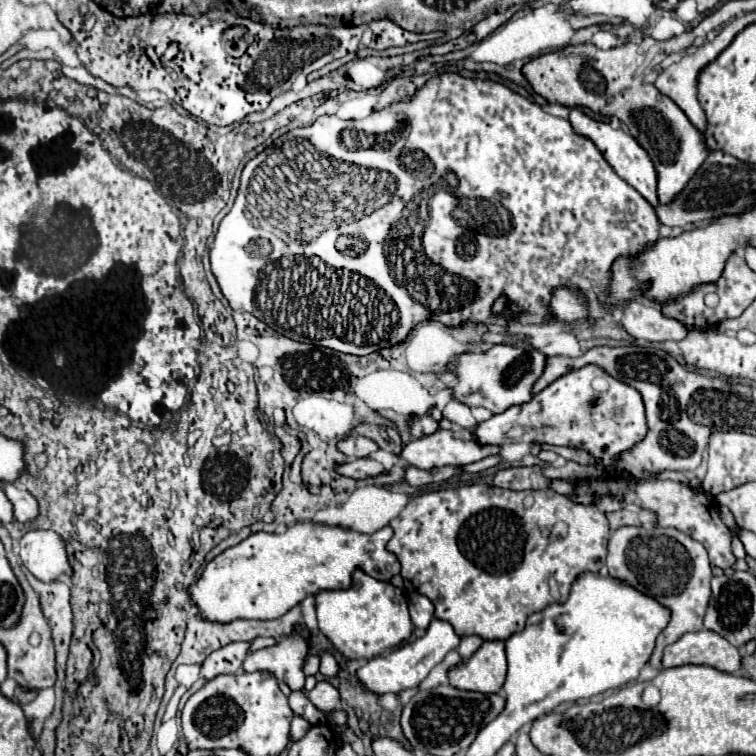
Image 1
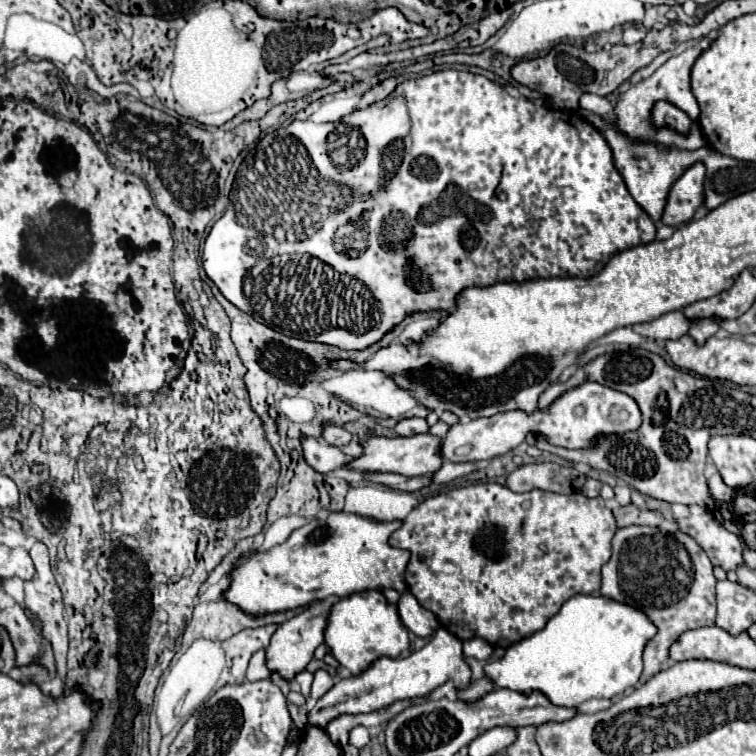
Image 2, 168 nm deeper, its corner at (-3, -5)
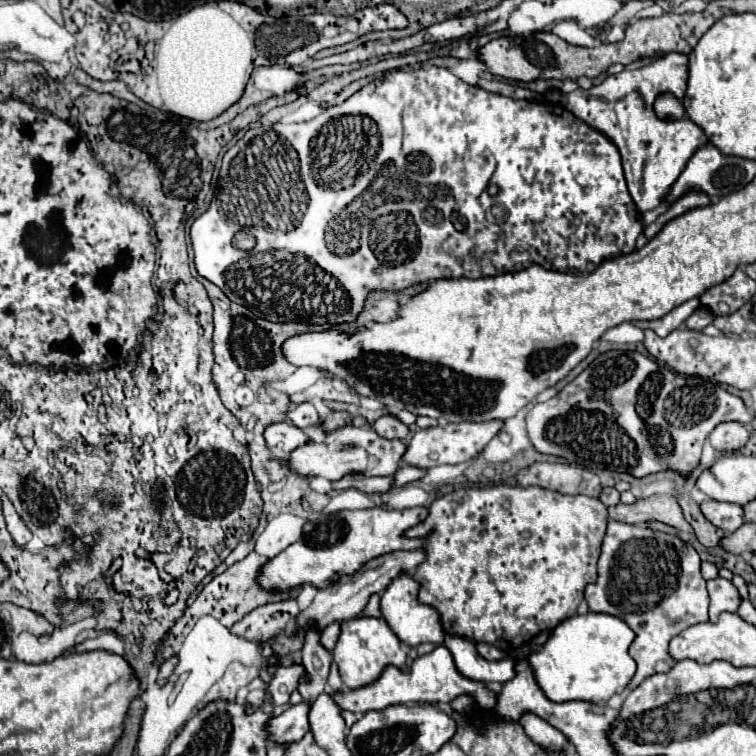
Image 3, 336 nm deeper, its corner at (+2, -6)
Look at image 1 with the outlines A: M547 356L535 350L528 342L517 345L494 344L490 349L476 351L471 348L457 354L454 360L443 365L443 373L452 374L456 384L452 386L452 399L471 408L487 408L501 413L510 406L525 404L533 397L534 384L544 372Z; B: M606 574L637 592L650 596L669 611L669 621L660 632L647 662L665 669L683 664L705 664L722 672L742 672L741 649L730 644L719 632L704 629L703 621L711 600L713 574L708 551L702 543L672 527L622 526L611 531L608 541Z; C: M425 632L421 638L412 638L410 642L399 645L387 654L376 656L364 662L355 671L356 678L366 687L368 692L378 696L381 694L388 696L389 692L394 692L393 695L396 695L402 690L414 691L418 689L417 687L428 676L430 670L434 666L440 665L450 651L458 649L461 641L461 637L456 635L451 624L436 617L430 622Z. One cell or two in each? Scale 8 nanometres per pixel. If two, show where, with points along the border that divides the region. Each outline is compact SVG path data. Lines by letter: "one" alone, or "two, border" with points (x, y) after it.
A: one
B: two, border (703, 629), (686, 631), (672, 643), (666, 645), (662, 651), (662, 668)
C: one

